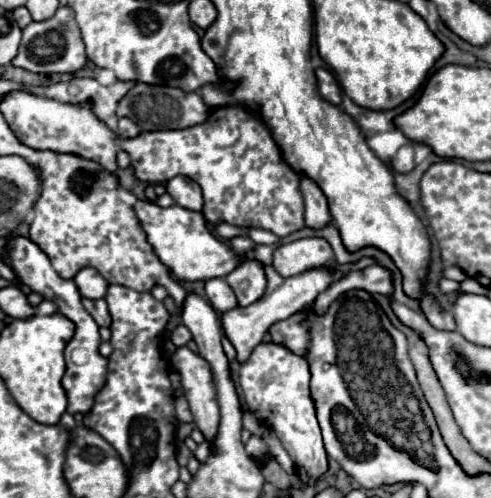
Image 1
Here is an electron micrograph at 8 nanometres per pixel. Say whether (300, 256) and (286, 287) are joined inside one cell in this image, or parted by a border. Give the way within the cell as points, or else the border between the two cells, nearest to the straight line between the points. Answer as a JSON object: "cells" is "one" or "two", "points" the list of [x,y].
{"cells":"two","points":[[272,265],[283,278],[298,276],[307,270],[315,268],[329,268],[329,270],[335,271],[338,265]]}

